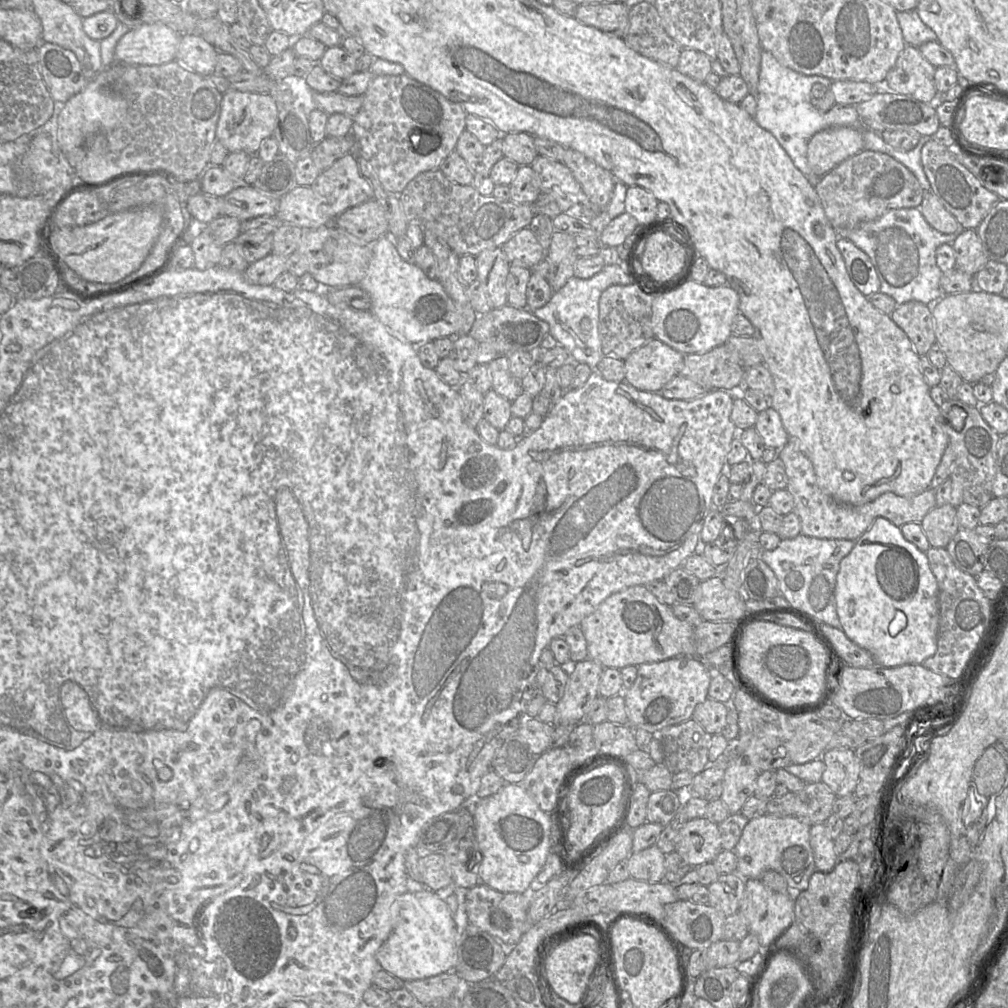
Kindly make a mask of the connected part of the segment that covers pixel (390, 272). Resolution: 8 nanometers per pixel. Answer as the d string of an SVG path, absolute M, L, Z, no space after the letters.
M389 235L380 237L371 249L366 274L358 285L369 294L373 314L388 329L414 346L441 337L455 337L461 328L461 316L442 284L427 277L415 263L402 259Z

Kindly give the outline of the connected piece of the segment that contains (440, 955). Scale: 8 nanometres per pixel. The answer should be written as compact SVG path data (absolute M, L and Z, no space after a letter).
M423 887L407 891L398 899L395 926L376 953L380 967L400 980L425 979L454 971L457 963L458 932L446 901Z

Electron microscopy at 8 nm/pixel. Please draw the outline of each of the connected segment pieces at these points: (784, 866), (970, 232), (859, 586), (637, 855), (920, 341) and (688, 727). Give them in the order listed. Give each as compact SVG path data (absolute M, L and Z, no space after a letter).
M764 814L751 819L732 850L737 857L737 873L745 879L759 879L766 870L774 870L786 881L790 893L800 893L808 888L811 875L817 871L810 845L810 824L797 816L786 817Z
M966 229L951 244L955 252L955 270L971 276L989 261L975 229Z
M877 517L856 541L852 551L840 562L835 599L841 628L854 643L866 649L876 666L897 667L922 664L937 650L939 627L938 584L926 552L906 540L900 527Z
M656 845L632 852L626 860L630 877L650 883L664 881L665 856Z
M909 301L897 305L890 314L892 321L904 331L919 356L926 356L936 342L931 306Z
M694 719L661 729L654 735L663 749L663 763L672 774L688 771L696 775L708 765L712 735Z

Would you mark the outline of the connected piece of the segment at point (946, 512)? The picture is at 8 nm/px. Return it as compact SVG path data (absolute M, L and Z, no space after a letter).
M952 505L935 506L920 522L931 547L946 548L960 529L956 508Z

